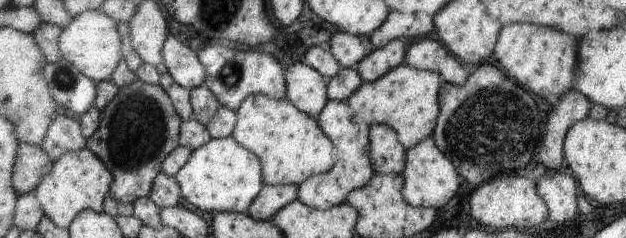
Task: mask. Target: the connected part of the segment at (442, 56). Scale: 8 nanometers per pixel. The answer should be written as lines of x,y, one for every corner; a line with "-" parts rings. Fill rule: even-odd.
430,36
412,42
406,50
405,62
411,67
423,71
434,71
444,76
445,83
454,83
460,86
468,81
468,68
458,62
451,52
446,52
436,40

